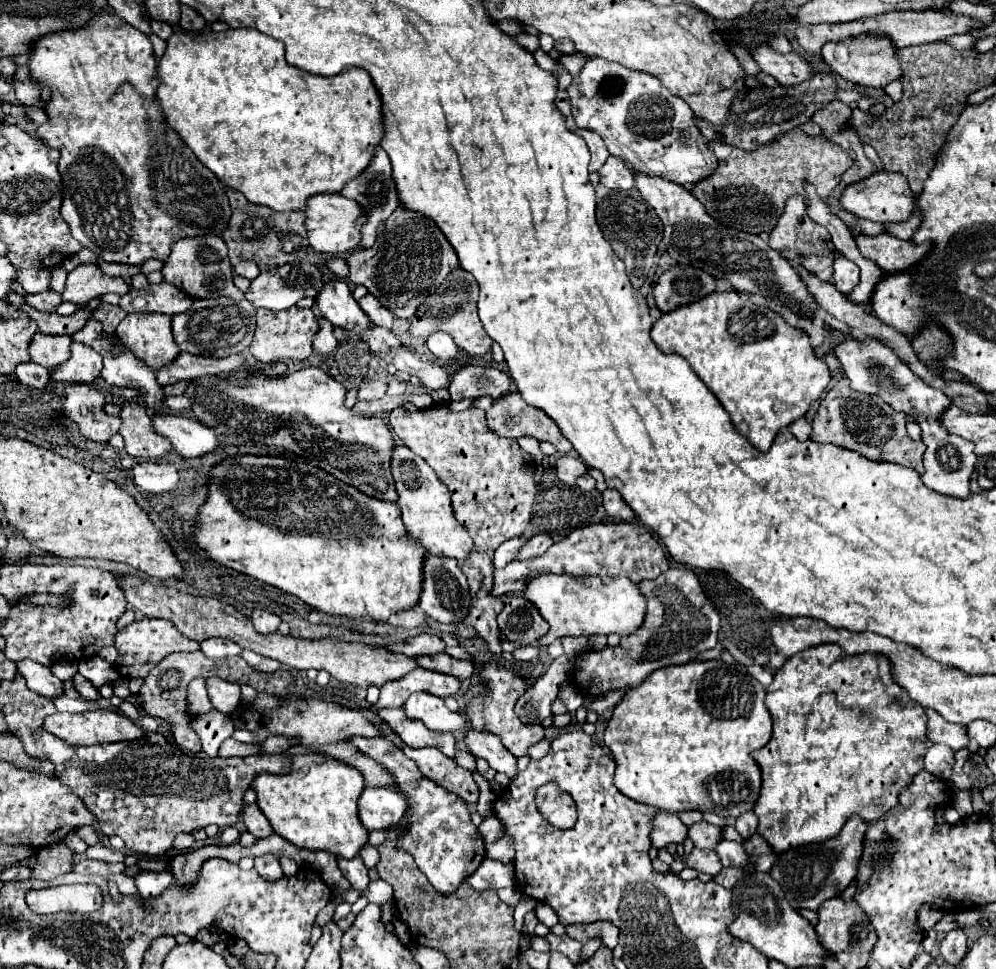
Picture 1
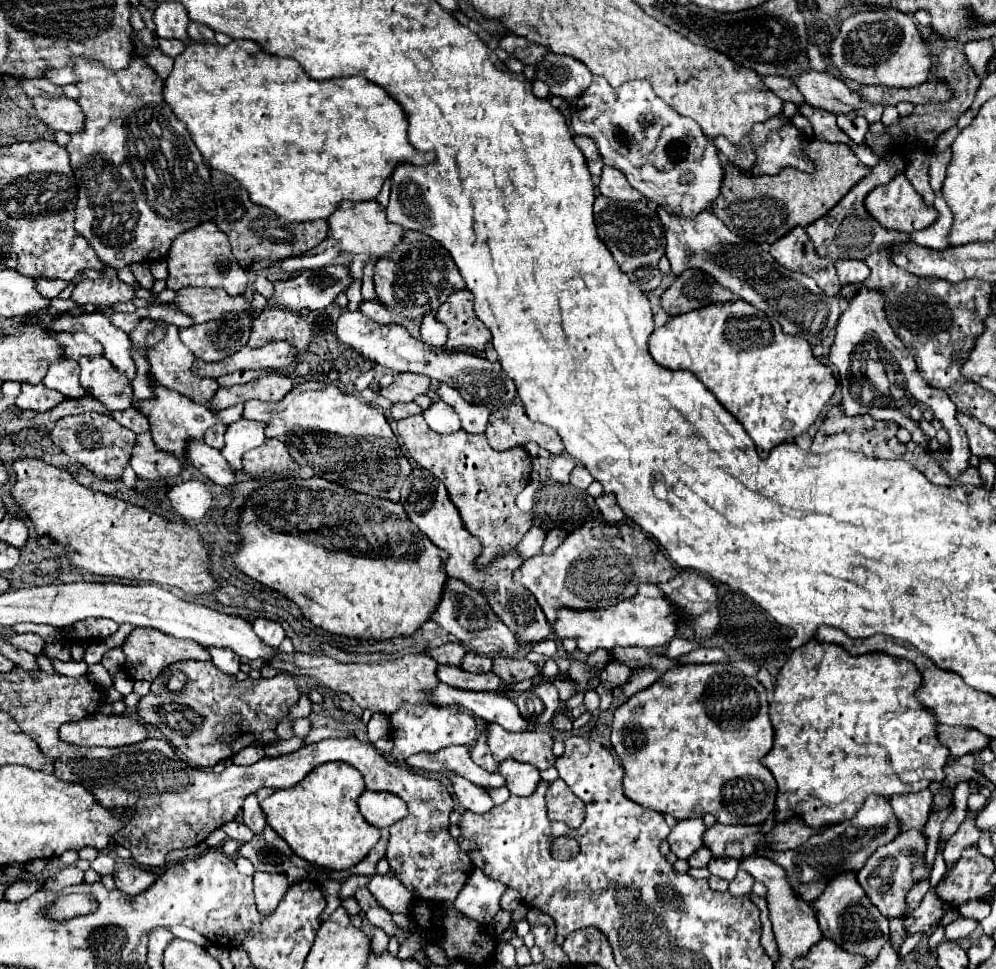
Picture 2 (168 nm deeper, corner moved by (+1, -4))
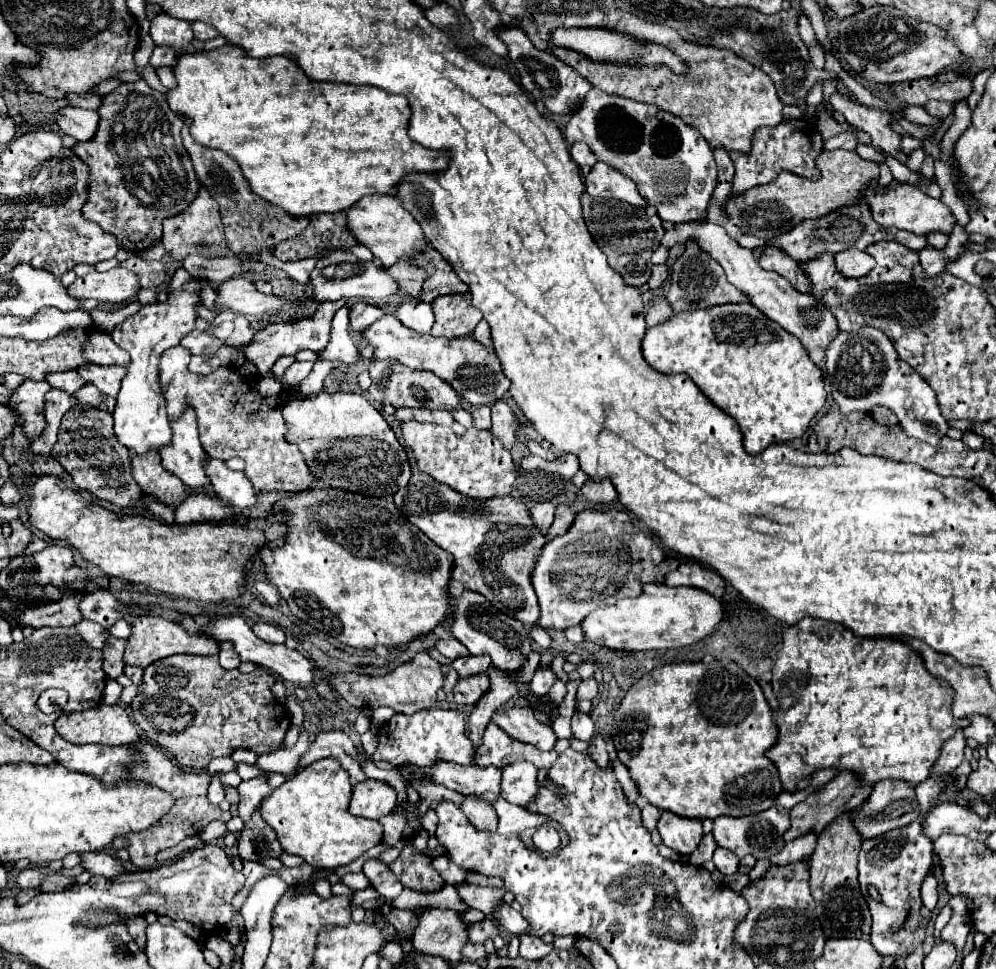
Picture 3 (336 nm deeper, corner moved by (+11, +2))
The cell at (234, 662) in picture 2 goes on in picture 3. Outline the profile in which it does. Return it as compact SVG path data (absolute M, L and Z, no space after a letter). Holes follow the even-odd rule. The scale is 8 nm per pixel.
M220 645L218 659L224 669L236 669L240 665L240 659L236 657L236 653L232 653L232 645Z

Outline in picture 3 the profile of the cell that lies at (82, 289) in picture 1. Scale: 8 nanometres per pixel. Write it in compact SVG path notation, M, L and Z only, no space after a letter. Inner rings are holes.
M114 267L106 273L88 273L84 277L78 277L70 287L68 295L74 299L84 299L92 297L96 301L110 301L110 303L122 303L132 297L136 297L140 285L138 277L124 269L124 267Z

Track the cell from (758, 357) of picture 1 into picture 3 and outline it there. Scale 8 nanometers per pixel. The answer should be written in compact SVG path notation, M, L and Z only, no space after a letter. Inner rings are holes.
M728 303L714 305L712 309L676 313L668 321L646 329L642 353L644 359L660 373L686 373L716 407L726 411L738 423L744 435L744 449L750 455L762 453L772 443L786 443L802 437L812 417L826 401L822 369L812 363L808 351L796 337L764 317L750 303Z

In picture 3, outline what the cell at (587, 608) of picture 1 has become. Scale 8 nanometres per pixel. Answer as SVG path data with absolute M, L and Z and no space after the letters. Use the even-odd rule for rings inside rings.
M662 583L644 585L642 593L634 599L620 599L614 605L592 611L582 623L586 641L598 643L610 649L624 651L648 651L648 649L672 649L692 645L698 639L708 637L722 621L722 603L710 593L692 587L666 587Z

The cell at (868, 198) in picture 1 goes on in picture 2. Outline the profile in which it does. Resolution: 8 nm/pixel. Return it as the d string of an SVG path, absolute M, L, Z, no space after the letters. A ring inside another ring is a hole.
M898 175L892 183L876 187L866 197L866 209L886 229L904 233L922 231L938 217L938 211L922 201L906 175Z

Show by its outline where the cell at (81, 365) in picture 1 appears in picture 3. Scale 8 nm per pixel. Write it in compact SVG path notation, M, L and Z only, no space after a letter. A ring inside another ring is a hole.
M86 363L82 367L78 367L78 373L92 383L94 387L98 387L104 395L108 397L116 397L120 391L120 381L126 373L124 367L110 367L110 365L96 365L96 363Z

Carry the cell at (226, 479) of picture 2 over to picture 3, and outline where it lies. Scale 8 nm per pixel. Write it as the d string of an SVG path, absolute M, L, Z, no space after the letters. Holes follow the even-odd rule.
M214 457L204 459L204 471L210 479L214 493L220 499L224 499L230 507L244 509L244 507L252 507L256 503L254 487L246 479L244 473L228 469L224 461L214 459Z

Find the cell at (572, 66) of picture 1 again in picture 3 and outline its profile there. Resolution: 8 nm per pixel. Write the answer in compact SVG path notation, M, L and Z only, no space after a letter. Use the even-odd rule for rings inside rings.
M504 25L504 29L500 27L496 35L508 45L510 59L520 73L522 87L528 93L532 93L534 99L542 101L548 107L548 111L552 111L552 113L572 113L572 109L576 109L576 101L580 105L580 101L584 101L584 93L588 93L588 89L592 89L592 85L580 73L576 73L570 65L562 63L556 55L552 55L548 51L536 49L520 27Z

